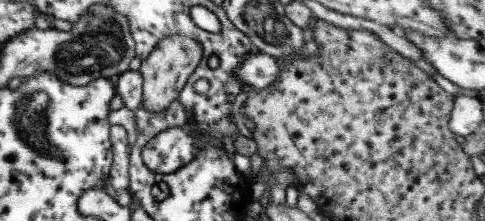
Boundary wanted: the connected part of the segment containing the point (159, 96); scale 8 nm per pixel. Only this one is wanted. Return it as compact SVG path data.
M172 36L157 43L151 53L140 61L138 71L142 77L142 103L149 113L165 111L167 105L176 99L187 78L197 67L201 54L199 43L184 36Z

